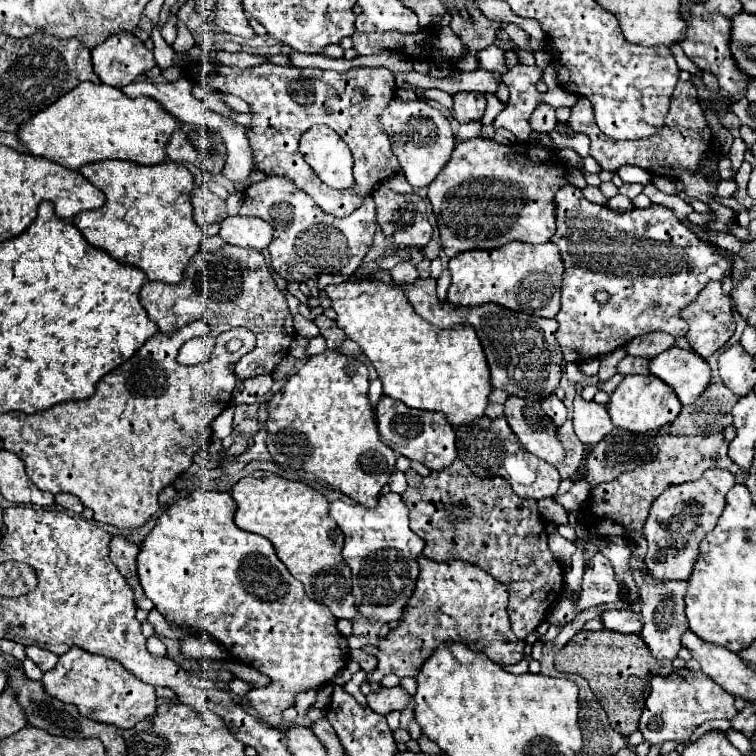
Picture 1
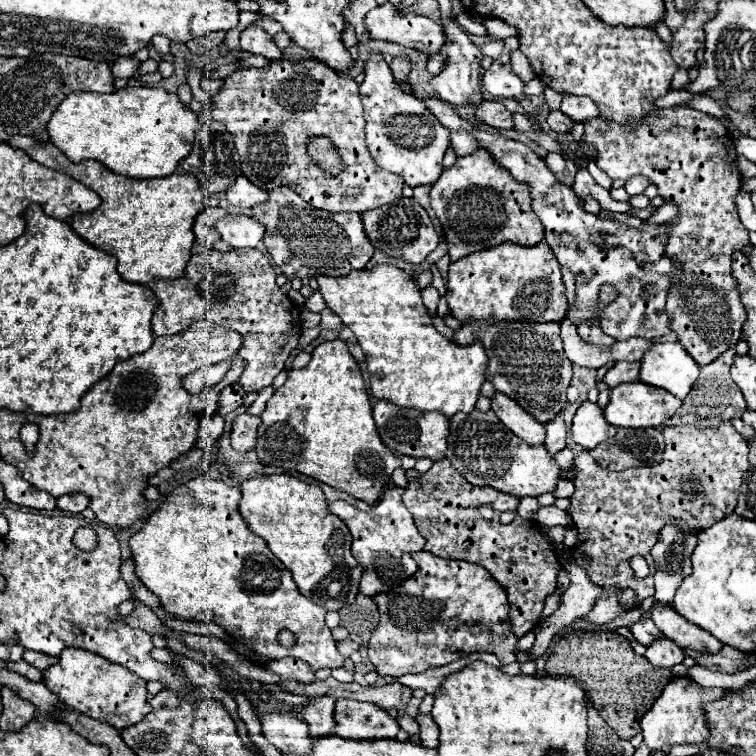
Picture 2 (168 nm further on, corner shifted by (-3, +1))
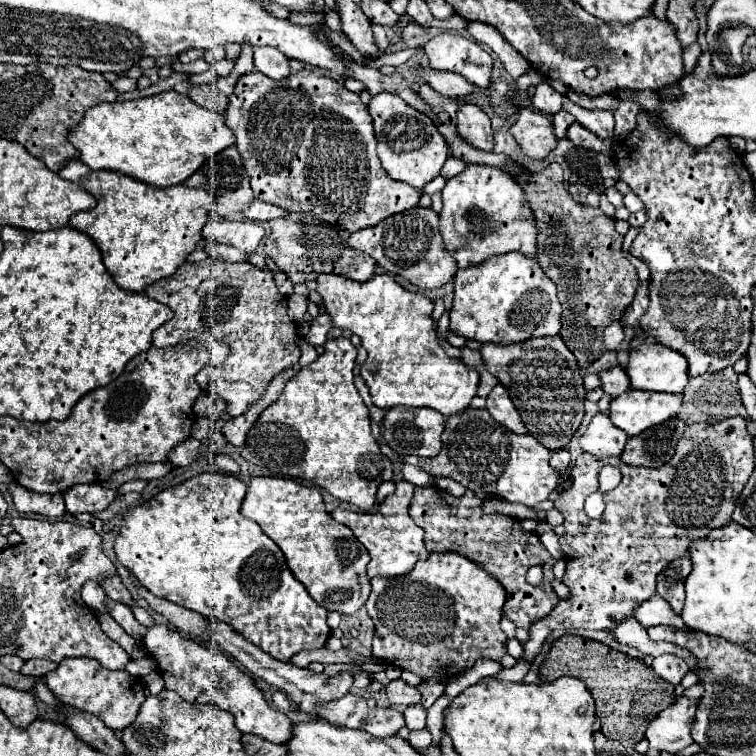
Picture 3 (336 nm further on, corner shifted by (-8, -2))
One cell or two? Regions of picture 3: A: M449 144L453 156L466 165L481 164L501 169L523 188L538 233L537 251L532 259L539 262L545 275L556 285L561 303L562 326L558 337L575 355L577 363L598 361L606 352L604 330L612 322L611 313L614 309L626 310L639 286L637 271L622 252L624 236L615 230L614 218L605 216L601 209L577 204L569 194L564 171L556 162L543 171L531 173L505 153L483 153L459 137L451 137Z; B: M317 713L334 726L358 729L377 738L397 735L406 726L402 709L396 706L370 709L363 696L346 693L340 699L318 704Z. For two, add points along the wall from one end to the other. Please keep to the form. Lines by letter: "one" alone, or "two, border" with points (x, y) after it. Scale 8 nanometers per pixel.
A: one
B: one

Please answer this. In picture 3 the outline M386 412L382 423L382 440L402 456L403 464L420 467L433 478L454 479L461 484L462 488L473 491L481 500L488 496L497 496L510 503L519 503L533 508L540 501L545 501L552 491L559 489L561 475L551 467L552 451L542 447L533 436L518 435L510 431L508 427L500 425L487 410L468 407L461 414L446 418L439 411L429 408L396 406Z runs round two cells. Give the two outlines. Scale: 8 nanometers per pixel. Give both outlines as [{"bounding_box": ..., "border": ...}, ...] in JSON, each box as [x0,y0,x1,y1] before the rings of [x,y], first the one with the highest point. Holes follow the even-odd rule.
[{"bounding_box":[382,406,446,458],"border":[[[396,406],[388,409],[383,421],[382,440],[401,456],[432,458],[441,451],[441,434],[446,418],[439,411],[429,408]]]},{"bounding_box":[402,407,561,508],"border":[[[468,407],[461,414],[446,417],[441,442],[441,451],[438,455],[432,458],[402,456],[403,464],[420,467],[422,471],[429,473],[433,478],[454,479],[461,484],[462,488],[473,491],[476,497],[481,500],[488,498],[488,496],[497,496],[510,503],[519,503],[533,508],[540,501],[545,501],[552,491],[559,489],[561,475],[551,467],[552,451],[542,447],[541,443],[538,443],[533,436],[529,434],[518,435],[518,433],[510,431],[508,427],[500,425],[487,410]]]}]

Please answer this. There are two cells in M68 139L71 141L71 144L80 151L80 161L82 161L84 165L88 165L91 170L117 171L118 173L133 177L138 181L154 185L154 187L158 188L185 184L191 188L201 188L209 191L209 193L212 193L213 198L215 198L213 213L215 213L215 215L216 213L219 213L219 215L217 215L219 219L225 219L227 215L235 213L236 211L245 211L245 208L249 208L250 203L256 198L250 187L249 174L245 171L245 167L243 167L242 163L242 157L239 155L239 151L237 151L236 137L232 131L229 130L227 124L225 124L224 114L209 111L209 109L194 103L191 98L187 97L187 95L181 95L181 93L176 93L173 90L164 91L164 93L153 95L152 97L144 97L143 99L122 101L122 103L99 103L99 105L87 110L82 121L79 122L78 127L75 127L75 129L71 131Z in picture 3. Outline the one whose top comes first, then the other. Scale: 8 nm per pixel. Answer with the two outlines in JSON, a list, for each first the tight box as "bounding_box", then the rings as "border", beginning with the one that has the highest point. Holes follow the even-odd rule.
[{"bounding_box":[68,90,236,188],"border":[[[173,90],[122,103],[99,103],[87,110],[68,139],[80,151],[80,161],[91,170],[117,171],[158,188],[184,184],[208,159],[236,144],[235,135],[225,124],[224,114],[209,111]]]},{"bounding_box":[185,144,255,219],"border":[[[236,144],[229,147],[227,150],[221,150],[218,155],[208,159],[205,164],[200,167],[194,175],[185,180],[185,185],[191,188],[201,188],[212,193],[215,198],[213,213],[219,213],[219,219],[225,219],[230,213],[243,212],[255,196],[250,187],[250,177],[243,167],[242,157],[237,151]]]}]

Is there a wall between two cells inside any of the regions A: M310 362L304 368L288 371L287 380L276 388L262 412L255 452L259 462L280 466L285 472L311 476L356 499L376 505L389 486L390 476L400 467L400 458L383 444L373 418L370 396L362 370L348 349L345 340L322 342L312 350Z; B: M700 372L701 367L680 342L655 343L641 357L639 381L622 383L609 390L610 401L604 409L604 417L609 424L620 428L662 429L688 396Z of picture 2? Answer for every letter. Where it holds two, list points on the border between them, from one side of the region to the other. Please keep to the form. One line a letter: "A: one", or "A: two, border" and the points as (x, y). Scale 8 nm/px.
A: one
B: two, border (639, 381), (667, 390), (681, 400)

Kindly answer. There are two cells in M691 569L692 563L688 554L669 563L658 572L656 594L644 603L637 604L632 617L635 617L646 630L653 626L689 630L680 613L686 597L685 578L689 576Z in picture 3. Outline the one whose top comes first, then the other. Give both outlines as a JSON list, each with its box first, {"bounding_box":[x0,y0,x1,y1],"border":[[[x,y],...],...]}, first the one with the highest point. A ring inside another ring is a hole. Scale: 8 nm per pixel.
[{"bounding_box":[656,554,691,614],"border":[[[686,554],[669,563],[656,578],[656,594],[661,595],[665,602],[677,614],[682,612],[686,593],[684,591],[685,578],[691,573],[691,558]]]},{"bounding_box":[632,594,689,630],"border":[[[659,594],[651,596],[644,603],[637,604],[632,617],[635,617],[646,630],[653,626],[668,626],[689,630],[681,615],[673,611],[669,603],[665,602],[665,599],[662,599]]]}]

